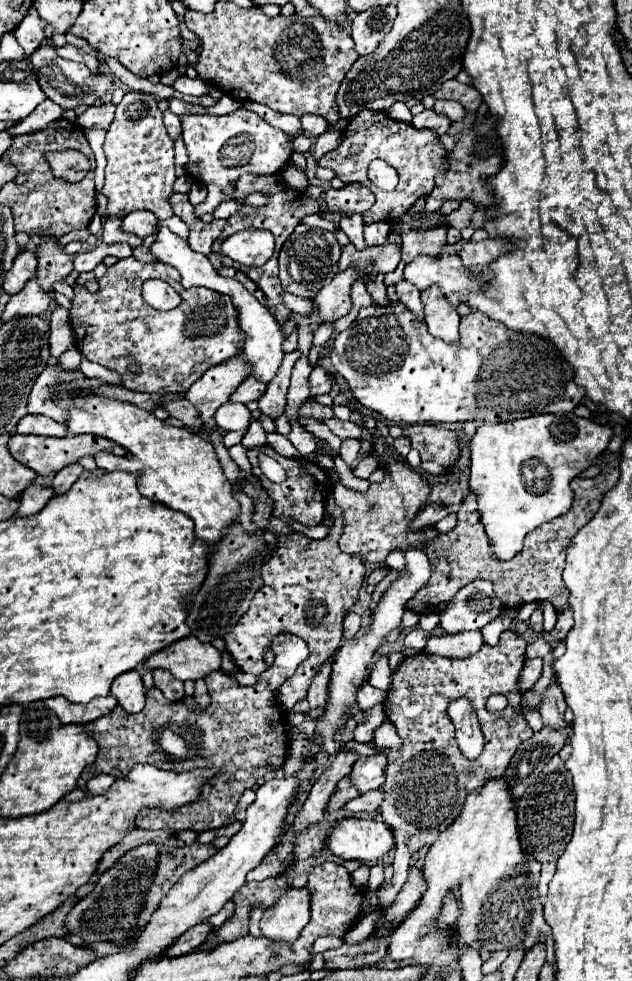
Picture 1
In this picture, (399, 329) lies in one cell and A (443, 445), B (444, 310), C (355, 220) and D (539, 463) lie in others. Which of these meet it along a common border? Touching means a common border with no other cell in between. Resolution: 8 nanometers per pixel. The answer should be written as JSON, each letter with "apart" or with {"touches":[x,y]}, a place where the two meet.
{"A":{"touches":[424,422]},"B":{"touches":[444,339]},"C":"apart","D":{"touches":[526,417]}}

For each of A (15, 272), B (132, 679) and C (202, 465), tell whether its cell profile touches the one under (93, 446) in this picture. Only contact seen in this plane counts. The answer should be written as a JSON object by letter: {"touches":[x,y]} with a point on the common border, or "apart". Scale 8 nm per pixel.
{"A":"apart","B":"apart","C":{"touches":[95,435]}}

